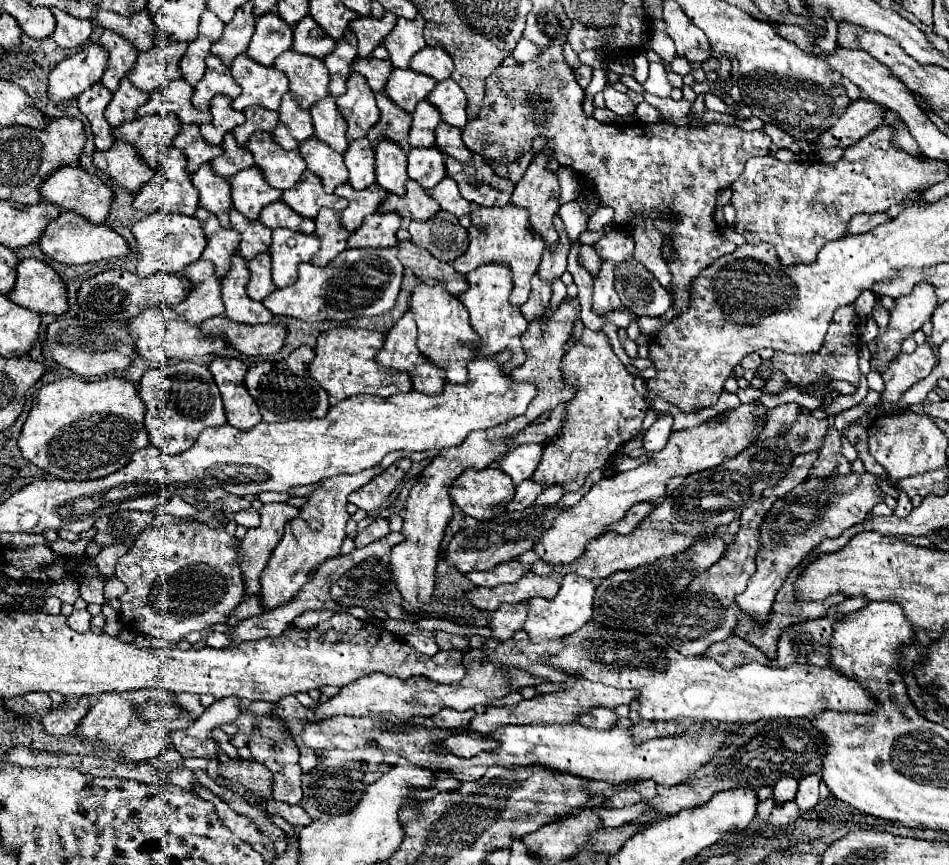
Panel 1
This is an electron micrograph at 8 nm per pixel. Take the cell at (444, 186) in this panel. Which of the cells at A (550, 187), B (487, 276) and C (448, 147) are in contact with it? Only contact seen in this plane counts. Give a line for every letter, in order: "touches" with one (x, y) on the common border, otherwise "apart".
A: apart
B: apart
C: apart

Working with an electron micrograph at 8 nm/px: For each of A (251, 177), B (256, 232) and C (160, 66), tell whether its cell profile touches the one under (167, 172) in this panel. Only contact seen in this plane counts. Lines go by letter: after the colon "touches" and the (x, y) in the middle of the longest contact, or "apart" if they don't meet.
A: apart
B: apart
C: apart

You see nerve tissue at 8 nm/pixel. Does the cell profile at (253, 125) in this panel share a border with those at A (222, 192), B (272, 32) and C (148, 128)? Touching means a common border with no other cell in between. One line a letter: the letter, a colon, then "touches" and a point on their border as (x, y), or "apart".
A: apart
B: apart
C: apart

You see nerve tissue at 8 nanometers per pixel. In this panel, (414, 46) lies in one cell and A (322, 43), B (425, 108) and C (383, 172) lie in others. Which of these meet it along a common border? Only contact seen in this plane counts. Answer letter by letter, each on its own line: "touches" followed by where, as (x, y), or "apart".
A: apart
B: apart
C: apart

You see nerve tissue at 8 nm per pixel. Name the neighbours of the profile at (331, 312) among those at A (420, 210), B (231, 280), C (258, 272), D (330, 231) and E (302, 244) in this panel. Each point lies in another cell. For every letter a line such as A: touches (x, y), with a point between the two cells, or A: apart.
A: apart
B: touches (267, 308)
C: touches (269, 293)
D: touches (327, 263)
E: touches (297, 275)

